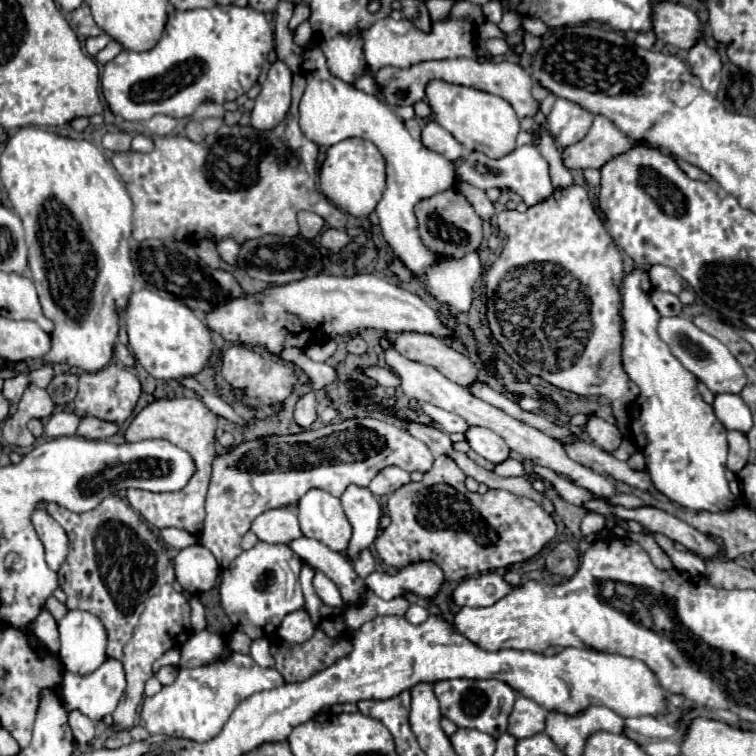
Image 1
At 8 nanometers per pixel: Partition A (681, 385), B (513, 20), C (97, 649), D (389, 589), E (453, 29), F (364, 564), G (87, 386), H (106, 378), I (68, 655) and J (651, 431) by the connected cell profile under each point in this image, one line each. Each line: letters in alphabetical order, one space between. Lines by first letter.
A J
B
C I
D
E
F
G H

